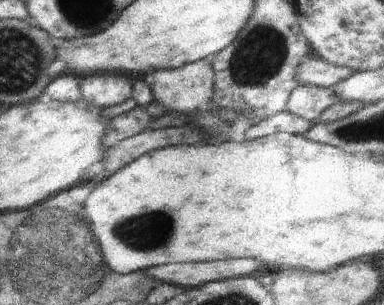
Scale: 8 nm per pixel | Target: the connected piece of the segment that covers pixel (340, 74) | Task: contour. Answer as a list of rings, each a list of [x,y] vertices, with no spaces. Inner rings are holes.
[[[312,54],[304,56],[300,60],[297,70],[297,81],[299,85],[314,85],[317,87],[328,88],[336,86],[342,80],[350,78],[354,74],[352,68],[348,66],[334,66],[330,62],[322,62],[314,58]]]

